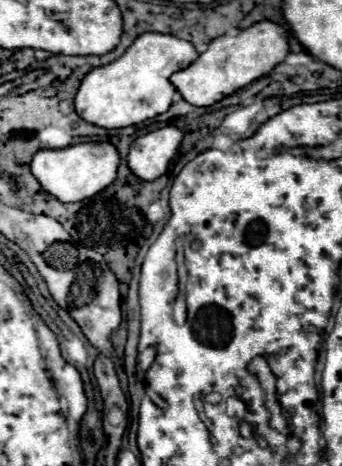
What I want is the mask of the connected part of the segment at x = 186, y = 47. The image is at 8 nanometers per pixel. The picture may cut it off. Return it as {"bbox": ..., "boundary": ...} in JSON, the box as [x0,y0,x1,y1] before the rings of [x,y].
{"bbox":[76,33,198,129],"boundary":[[[144,33],[126,49],[116,61],[92,69],[76,93],[76,113],[98,127],[120,129],[152,119],[160,113],[166,113],[172,105],[176,87],[170,83],[170,75],[186,69],[198,57],[198,51],[192,43],[164,33]]]}

